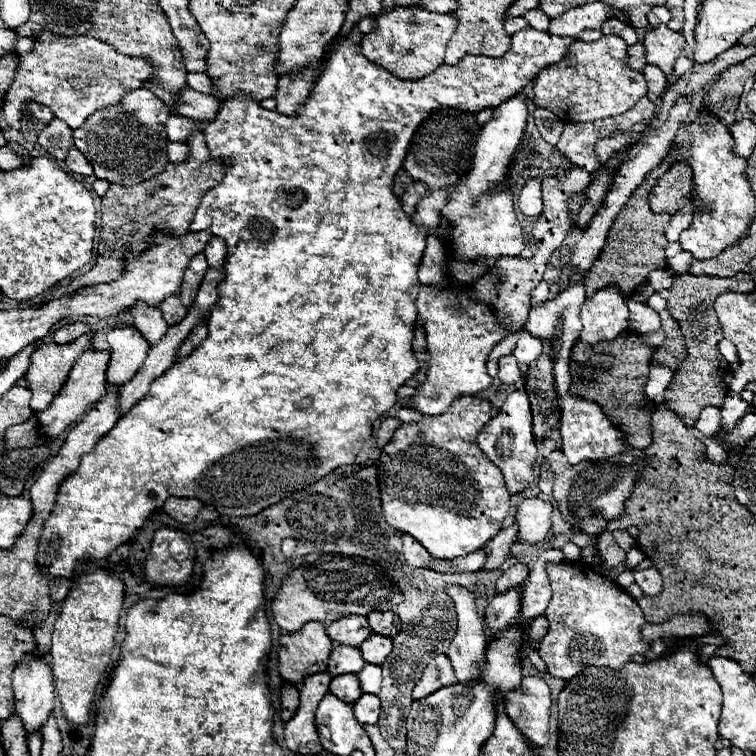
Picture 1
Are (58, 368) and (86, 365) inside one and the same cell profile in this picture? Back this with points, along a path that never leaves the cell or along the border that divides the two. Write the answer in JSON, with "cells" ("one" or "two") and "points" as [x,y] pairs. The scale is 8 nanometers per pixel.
{"cells":"two","points":[[34,413],[49,407],[51,400],[55,398],[63,384],[67,381],[75,362],[83,355],[83,352],[93,349]]}

